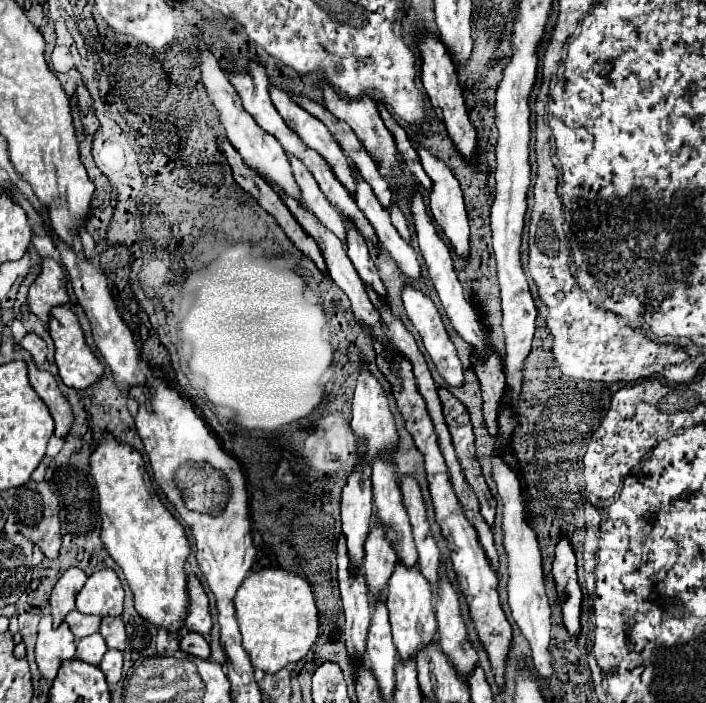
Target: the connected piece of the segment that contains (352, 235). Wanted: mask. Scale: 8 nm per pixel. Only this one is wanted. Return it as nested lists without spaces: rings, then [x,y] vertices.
[[[347,222],[347,254],[349,254],[355,270],[363,278],[363,282],[367,286],[371,286],[379,294],[379,298],[389,298],[387,290],[385,290],[385,284],[381,282],[381,278],[377,274],[377,268],[375,268],[373,260],[369,258],[369,250],[367,250],[365,238],[349,222]]]

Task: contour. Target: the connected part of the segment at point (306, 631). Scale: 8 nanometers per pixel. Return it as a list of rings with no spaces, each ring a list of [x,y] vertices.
[[[265,568],[251,572],[235,594],[235,612],[243,648],[255,668],[273,674],[287,664],[299,662],[317,638],[317,606],[309,584],[287,570]]]

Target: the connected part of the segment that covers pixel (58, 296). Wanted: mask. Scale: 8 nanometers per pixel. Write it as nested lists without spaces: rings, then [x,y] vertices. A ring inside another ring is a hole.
[[[49,256],[41,258],[39,276],[31,284],[29,296],[27,296],[27,304],[29,304],[31,312],[39,320],[47,322],[49,310],[53,306],[63,306],[69,302],[65,286],[67,286],[67,278],[65,278],[63,268]]]

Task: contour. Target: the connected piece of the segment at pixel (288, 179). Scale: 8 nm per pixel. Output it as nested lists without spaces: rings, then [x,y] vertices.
[[[207,48],[201,50],[201,76],[203,76],[203,84],[205,84],[207,92],[209,92],[209,98],[211,98],[213,106],[221,114],[221,122],[223,122],[223,126],[227,130],[227,138],[235,146],[235,150],[241,154],[245,166],[251,166],[251,170],[255,170],[273,188],[283,190],[287,196],[291,196],[297,202],[301,202],[301,198],[299,198],[299,186],[297,186],[297,182],[295,182],[295,178],[291,174],[291,162],[289,162],[285,150],[279,146],[279,142],[271,134],[267,134],[265,130],[261,130],[257,126],[257,122],[245,112],[245,108],[241,106],[241,98],[239,98],[237,90],[231,86],[229,78],[219,68],[217,58]]]

